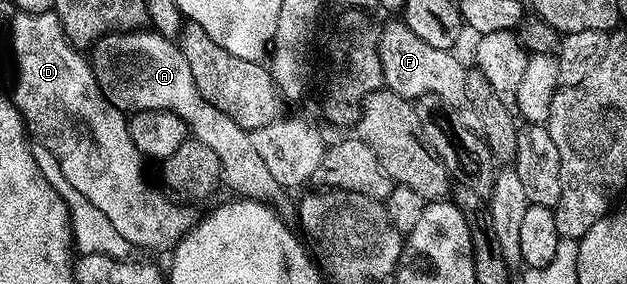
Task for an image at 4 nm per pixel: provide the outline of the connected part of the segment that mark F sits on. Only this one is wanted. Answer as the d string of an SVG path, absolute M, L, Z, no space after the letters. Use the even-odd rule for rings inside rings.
M397 20L380 29L378 52L381 56L382 81L388 91L410 102L419 97L437 96L464 128L480 131L478 114L467 98L466 65L463 66L450 49L428 45L412 33L403 20Z

